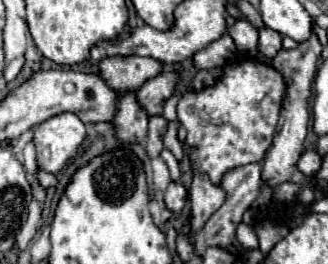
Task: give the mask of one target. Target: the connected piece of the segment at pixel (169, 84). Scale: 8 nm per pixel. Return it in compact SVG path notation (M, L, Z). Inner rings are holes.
M160 73L158 77L146 81L136 91L136 101L148 113L148 117L162 115L164 103L172 95L176 81L178 81L178 73Z

